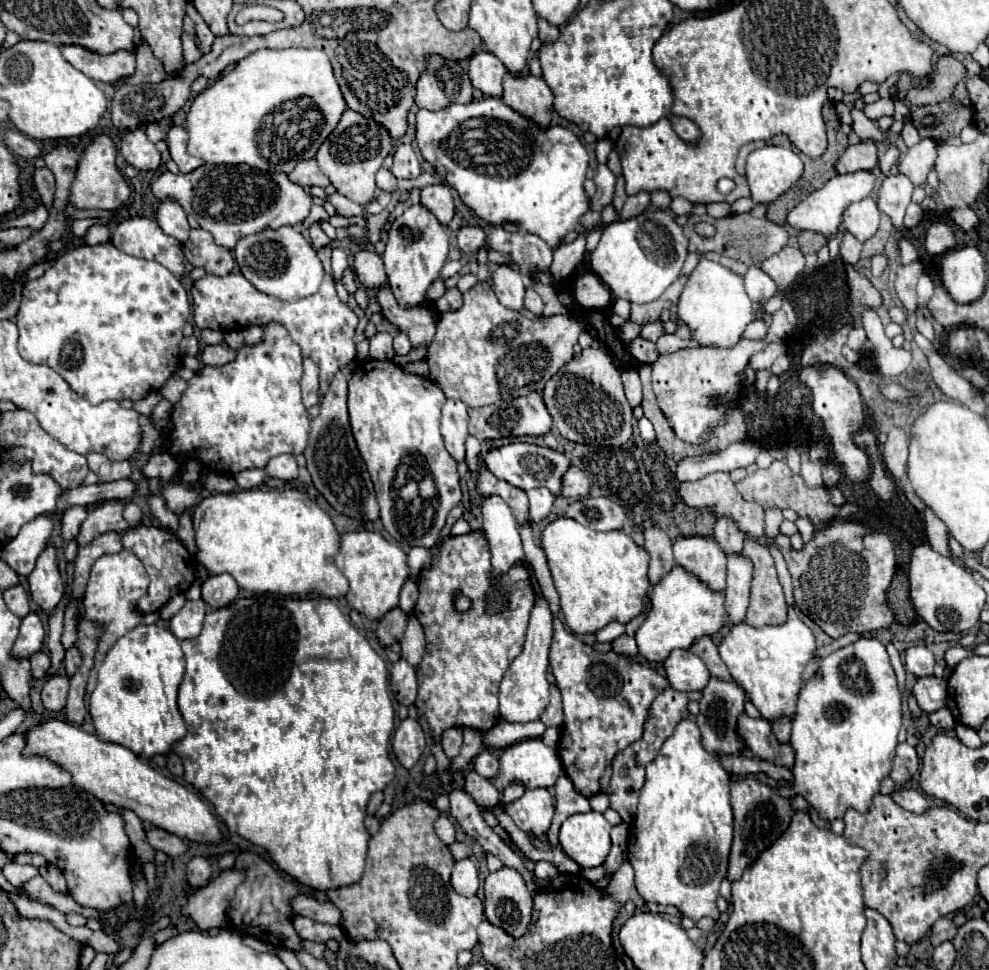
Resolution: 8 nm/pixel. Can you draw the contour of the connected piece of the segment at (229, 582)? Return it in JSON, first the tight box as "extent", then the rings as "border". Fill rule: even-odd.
{"extent":[201,574,239,608],"border":[[[217,574],[217,576],[209,576],[203,584],[201,584],[201,600],[205,604],[209,604],[211,608],[223,608],[229,606],[235,596],[237,596],[239,588],[233,580],[231,574]]]}

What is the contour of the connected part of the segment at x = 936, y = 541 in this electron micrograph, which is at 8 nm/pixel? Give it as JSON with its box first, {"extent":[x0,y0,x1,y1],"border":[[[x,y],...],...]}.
{"extent":[923,508,953,560],"border":[[[927,508],[923,512],[923,522],[925,522],[925,528],[927,528],[927,538],[929,538],[929,544],[933,550],[937,550],[941,556],[953,560],[953,552],[949,548],[949,530],[947,526]]]}

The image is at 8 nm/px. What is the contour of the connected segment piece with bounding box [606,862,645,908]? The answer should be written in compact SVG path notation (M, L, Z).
M623 862L619 866L619 870L613 874L610 893L606 894L622 905L631 900L637 904L637 908L645 906L645 900L639 896L637 888L635 888L635 876L633 876L633 868L629 866L629 862Z

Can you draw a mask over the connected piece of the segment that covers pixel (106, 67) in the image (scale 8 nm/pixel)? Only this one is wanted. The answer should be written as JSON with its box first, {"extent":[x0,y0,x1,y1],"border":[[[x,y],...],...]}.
{"extent":[59,44,135,84],"border":[[[61,44],[59,46],[63,58],[77,66],[85,76],[115,84],[123,76],[131,76],[135,72],[135,50],[117,50],[113,54],[97,54],[83,46]]]}

